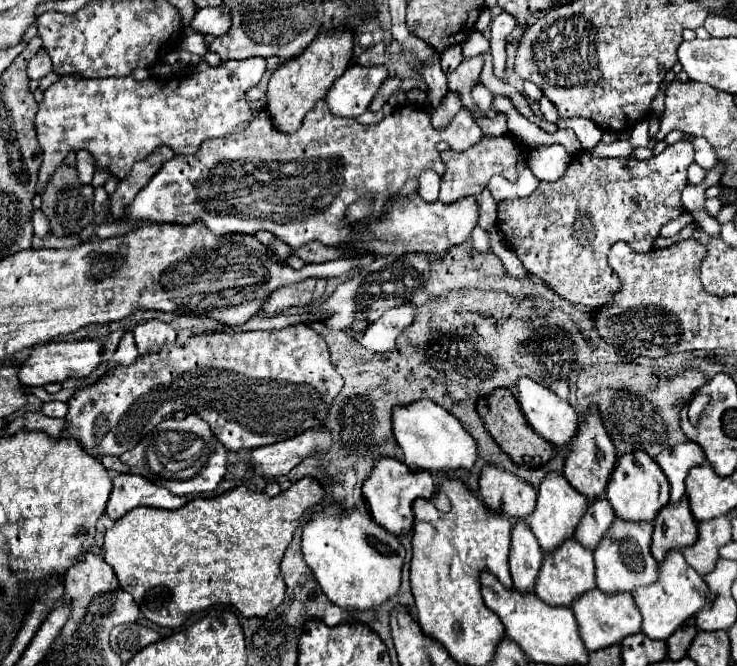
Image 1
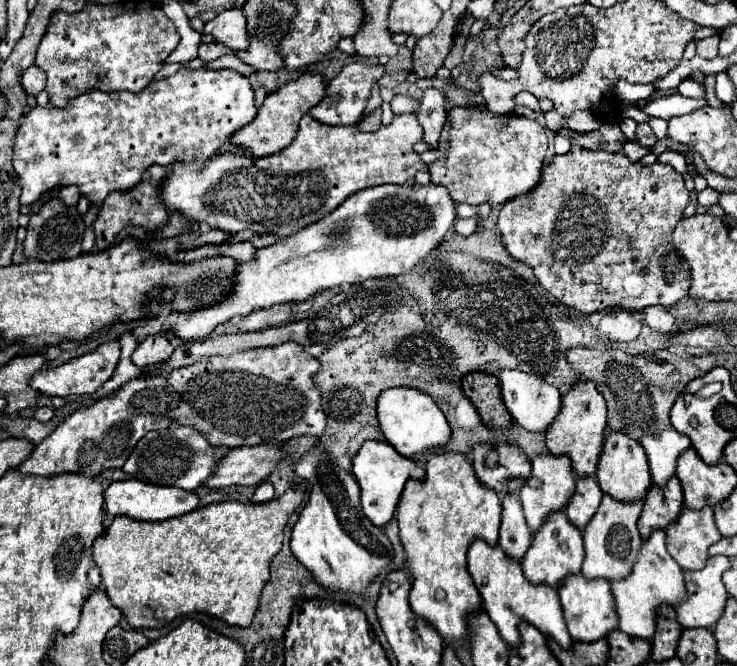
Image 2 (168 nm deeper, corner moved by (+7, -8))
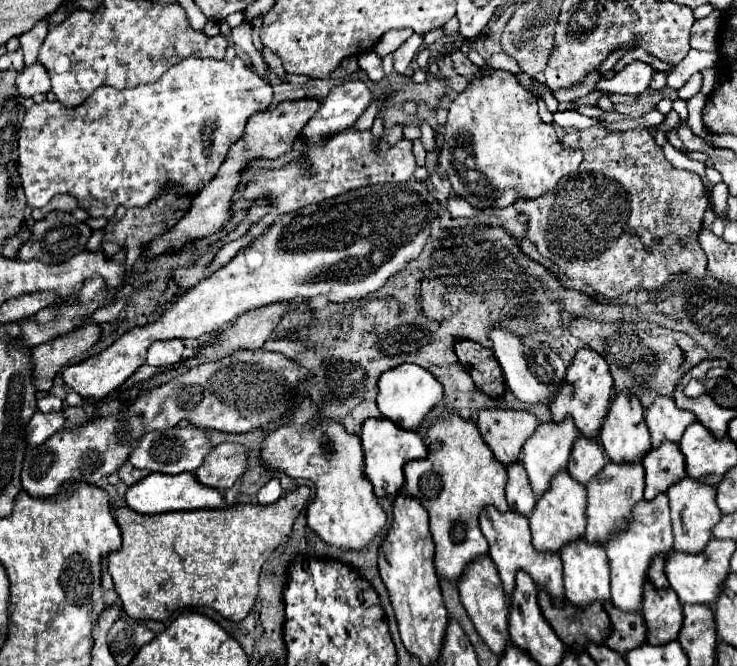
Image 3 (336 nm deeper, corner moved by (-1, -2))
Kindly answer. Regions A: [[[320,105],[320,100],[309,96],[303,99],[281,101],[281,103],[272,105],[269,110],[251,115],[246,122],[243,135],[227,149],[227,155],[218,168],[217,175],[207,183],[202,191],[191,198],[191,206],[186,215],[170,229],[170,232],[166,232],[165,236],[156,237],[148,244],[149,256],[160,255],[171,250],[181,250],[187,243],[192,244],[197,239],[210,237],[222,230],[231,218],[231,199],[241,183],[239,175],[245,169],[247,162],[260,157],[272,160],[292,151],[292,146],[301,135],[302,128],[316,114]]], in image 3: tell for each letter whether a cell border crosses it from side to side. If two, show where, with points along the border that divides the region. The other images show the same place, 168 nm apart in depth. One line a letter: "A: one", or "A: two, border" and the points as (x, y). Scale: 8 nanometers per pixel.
A: one

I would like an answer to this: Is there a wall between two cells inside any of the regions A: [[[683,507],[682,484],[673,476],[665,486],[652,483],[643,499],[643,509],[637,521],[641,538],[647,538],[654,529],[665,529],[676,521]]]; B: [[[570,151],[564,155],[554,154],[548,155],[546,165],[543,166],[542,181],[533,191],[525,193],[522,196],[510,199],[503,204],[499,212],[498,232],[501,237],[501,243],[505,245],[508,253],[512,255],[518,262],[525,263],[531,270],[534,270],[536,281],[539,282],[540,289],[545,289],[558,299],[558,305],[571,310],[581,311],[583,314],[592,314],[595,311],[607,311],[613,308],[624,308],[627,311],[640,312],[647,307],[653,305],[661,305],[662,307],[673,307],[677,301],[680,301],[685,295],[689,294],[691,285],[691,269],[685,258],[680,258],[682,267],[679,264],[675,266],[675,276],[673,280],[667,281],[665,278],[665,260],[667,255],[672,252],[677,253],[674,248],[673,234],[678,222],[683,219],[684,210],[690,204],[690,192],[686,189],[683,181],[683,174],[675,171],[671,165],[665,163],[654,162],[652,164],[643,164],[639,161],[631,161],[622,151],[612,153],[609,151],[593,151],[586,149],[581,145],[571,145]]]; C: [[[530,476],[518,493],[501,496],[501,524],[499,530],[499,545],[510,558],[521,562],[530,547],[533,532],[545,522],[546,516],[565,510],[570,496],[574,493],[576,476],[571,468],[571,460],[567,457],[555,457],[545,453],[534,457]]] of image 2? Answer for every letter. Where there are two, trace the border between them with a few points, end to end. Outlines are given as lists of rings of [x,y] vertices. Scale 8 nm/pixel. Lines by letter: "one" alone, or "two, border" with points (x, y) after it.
A: one
B: one
C: two, border (518, 493), (523, 517), (527, 527), (532, 532)

